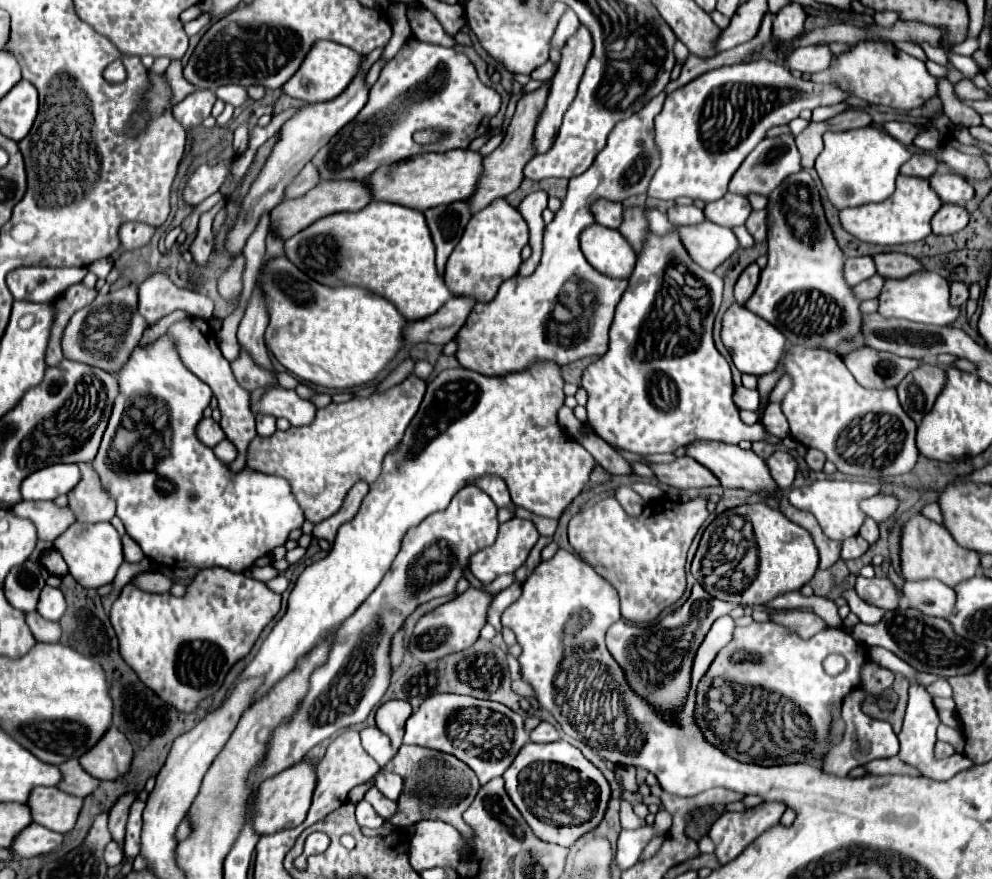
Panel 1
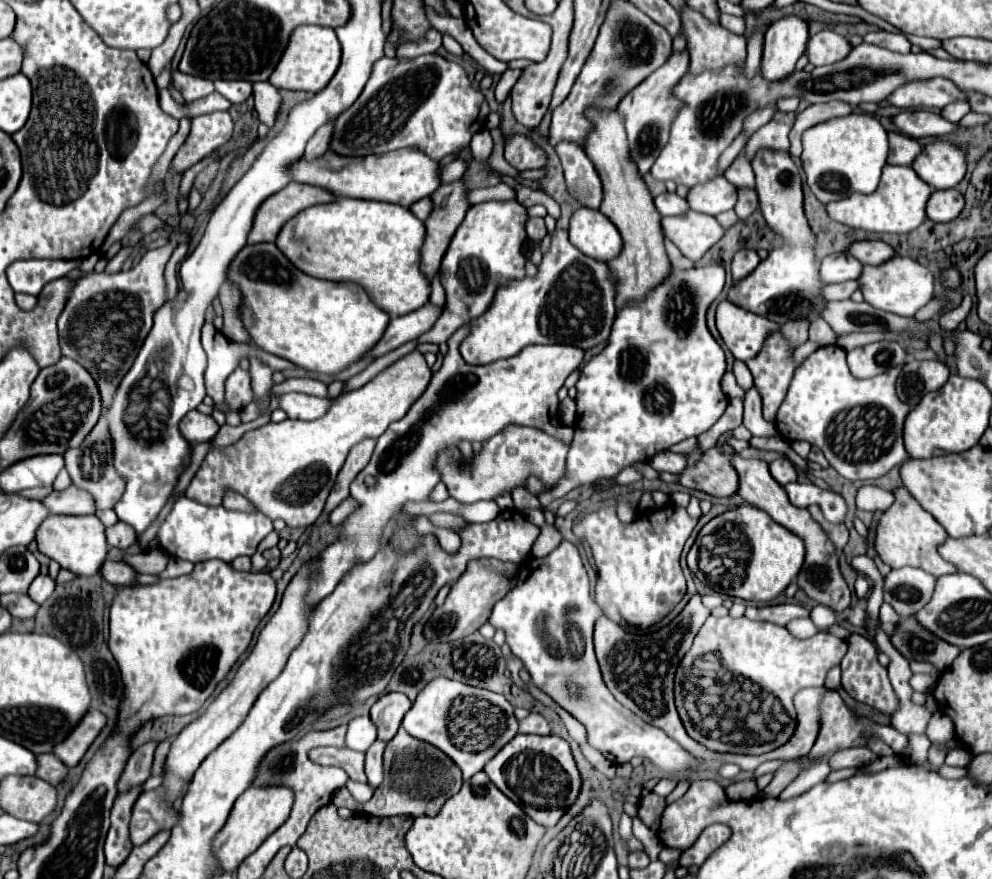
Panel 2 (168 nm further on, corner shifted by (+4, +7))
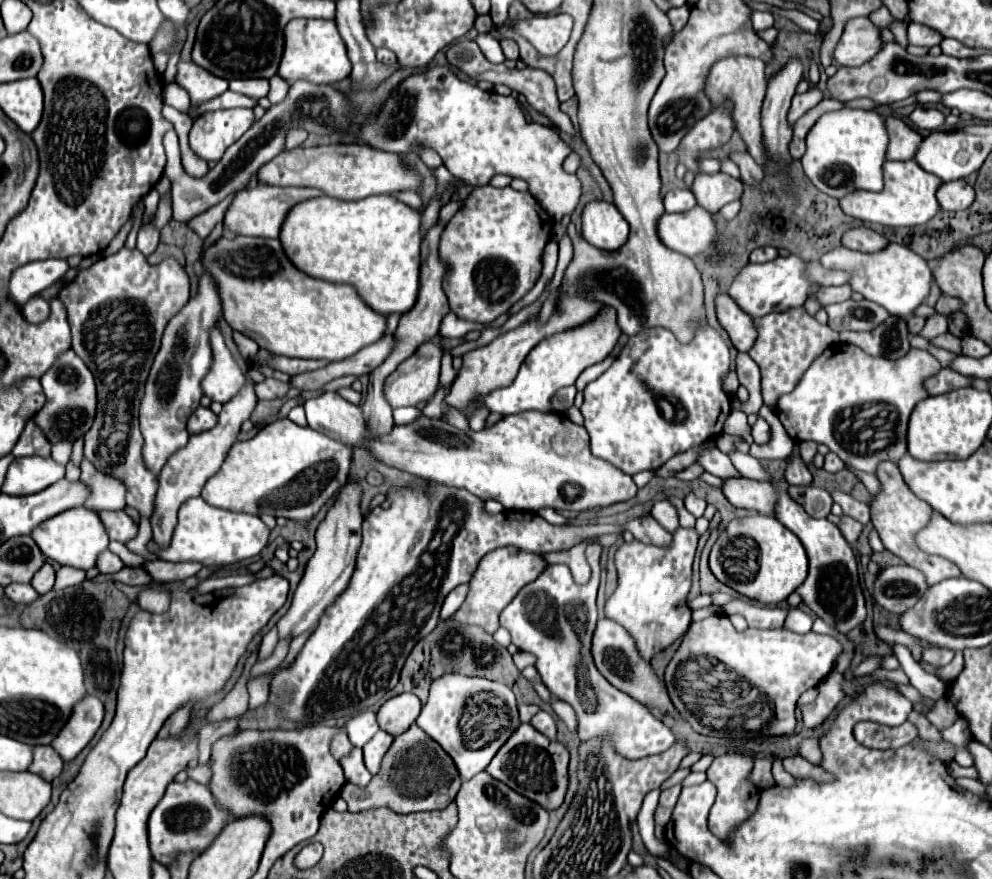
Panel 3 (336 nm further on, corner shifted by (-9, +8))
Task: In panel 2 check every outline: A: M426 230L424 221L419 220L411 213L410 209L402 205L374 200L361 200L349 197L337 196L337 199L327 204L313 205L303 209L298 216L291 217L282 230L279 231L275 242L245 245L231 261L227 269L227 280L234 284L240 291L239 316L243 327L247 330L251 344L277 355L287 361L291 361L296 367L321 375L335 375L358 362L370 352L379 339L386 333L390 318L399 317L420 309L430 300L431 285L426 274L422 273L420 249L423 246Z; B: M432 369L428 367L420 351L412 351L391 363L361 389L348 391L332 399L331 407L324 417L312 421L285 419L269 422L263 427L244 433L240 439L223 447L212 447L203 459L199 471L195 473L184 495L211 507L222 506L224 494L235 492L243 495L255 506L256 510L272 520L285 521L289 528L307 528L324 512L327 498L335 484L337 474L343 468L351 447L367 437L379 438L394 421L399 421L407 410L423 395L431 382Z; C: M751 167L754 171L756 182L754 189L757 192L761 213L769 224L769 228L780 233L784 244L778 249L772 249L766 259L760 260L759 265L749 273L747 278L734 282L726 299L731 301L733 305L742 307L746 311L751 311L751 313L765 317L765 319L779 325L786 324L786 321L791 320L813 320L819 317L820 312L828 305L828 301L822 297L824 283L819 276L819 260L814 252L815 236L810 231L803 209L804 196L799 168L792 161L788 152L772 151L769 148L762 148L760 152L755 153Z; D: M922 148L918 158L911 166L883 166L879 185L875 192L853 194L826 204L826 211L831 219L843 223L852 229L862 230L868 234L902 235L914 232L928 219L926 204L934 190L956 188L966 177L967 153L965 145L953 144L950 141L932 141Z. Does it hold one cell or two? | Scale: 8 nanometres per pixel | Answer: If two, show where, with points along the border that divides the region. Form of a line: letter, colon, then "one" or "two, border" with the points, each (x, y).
A: two, border (275, 242), (274, 244), (277, 248), (303, 272), (317, 278), (355, 282), (390, 317)
B: one
C: one
D: two, border (909, 166), (920, 178), (933, 190)

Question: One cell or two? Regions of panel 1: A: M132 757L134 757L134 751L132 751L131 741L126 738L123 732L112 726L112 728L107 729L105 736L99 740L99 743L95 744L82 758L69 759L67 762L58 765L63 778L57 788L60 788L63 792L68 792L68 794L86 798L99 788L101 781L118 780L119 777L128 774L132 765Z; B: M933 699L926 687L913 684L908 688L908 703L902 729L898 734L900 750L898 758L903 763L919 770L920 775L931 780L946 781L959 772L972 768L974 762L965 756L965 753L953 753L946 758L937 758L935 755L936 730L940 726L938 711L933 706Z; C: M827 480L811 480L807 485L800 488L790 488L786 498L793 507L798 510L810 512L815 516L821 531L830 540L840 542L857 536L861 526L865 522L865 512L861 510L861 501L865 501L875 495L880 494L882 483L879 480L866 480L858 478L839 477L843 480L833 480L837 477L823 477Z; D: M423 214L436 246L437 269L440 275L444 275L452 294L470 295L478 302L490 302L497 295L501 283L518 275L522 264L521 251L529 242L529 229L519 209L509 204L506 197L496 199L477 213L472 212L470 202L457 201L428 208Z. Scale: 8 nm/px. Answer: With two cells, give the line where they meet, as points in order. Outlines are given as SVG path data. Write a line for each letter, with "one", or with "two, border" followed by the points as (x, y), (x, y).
A: two, border (79, 759), (78, 762), (85, 770), (102, 780)
B: one
C: one
D: two, border (473, 212), (458, 241), (448, 255), (443, 269), (444, 274)

